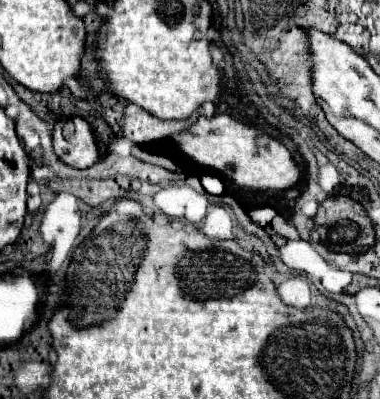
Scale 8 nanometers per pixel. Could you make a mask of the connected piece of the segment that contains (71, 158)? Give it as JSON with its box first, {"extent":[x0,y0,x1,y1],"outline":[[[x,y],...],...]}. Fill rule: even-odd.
{"extent":[52,117,100,169],"outline":[[[82,117],[60,119],[52,129],[52,143],[56,157],[76,169],[92,167],[100,157],[94,133]]]}

